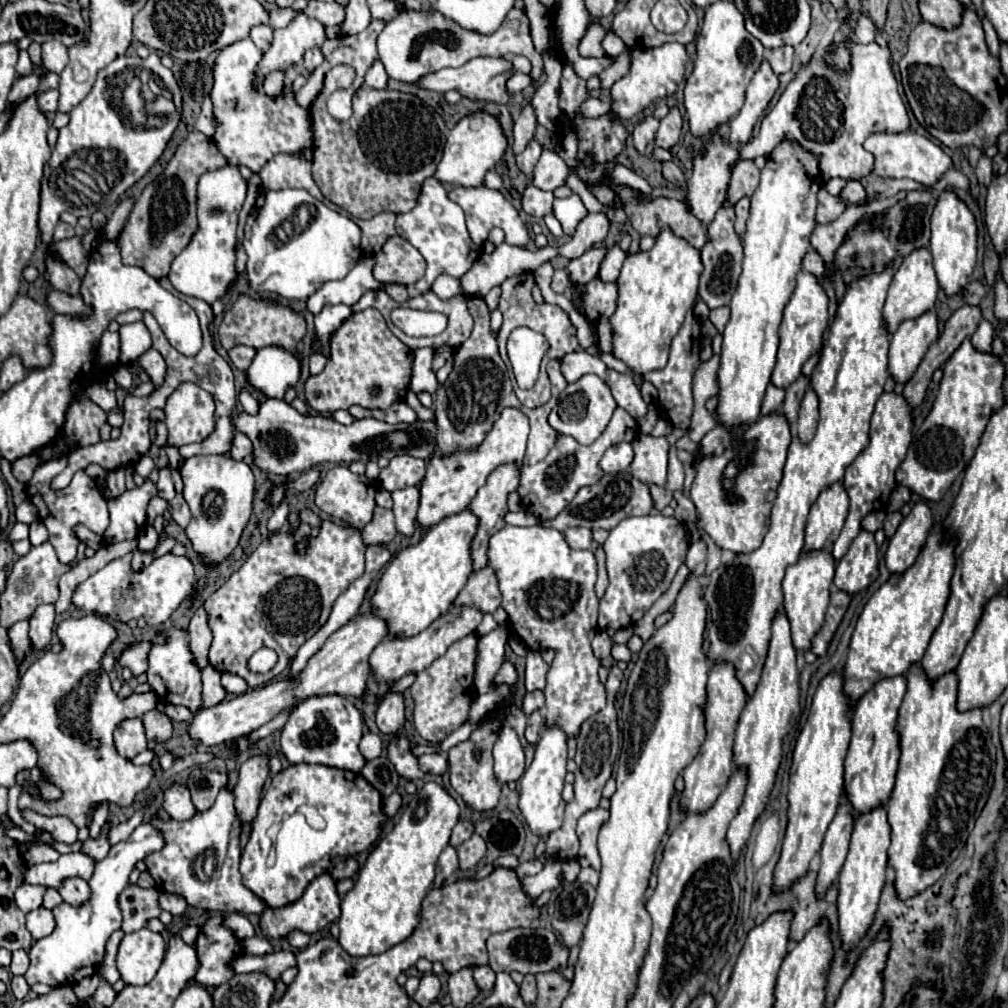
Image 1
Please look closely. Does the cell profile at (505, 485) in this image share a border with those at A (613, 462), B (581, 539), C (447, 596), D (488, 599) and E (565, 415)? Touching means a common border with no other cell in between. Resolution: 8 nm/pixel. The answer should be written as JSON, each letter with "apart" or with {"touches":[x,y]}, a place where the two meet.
{"A":"apart","B":"apart","C":{"touches":[473,538]},"D":{"touches":[479,570]},"E":"apart"}

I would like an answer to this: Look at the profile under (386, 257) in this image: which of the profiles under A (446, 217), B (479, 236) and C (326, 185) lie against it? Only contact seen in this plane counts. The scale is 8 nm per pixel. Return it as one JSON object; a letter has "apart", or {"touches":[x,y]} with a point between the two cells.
{"A":{"touches":[419,253]},"B":"apart","C":"apart"}

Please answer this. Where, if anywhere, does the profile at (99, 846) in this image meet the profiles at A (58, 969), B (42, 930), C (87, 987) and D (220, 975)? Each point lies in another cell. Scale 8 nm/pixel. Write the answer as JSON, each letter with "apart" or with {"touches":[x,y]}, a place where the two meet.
{"A":{"touches":[105,856]},"B":"apart","C":"apart","D":"apart"}

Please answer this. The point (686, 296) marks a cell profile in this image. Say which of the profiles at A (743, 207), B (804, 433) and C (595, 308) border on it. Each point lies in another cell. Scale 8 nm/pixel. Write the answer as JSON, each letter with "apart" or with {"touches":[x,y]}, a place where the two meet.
{"A":"apart","B":"apart","C":{"touches":[611,315]}}

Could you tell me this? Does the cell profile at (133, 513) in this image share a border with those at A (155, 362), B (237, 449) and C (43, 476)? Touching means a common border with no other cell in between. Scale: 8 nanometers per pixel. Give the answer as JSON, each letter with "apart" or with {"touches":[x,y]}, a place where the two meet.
{"A":"apart","B":"apart","C":{"touches":[108,517]}}

